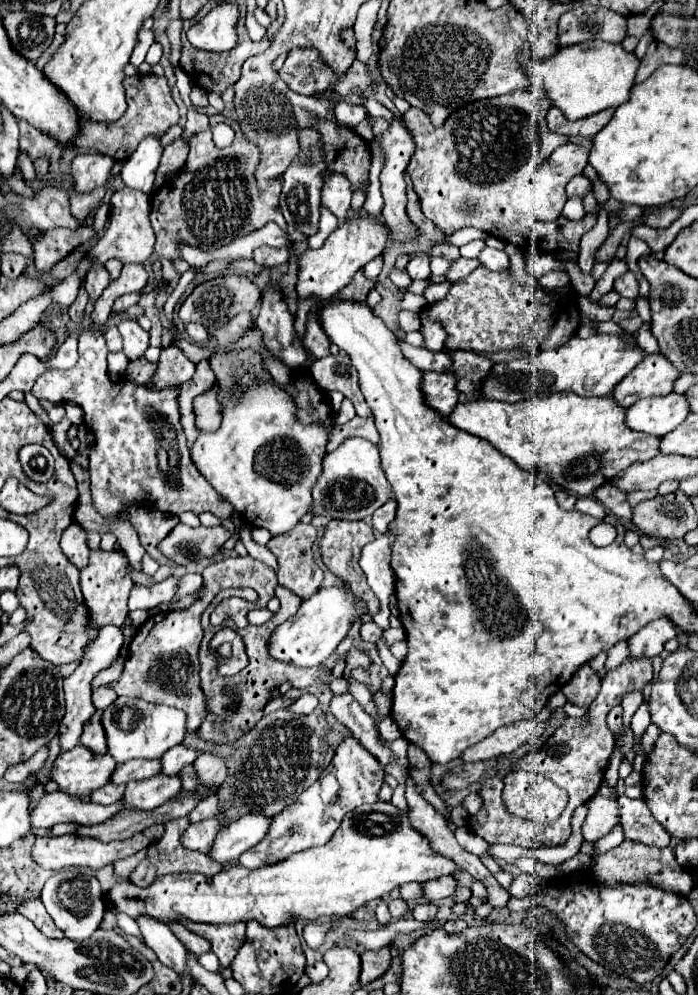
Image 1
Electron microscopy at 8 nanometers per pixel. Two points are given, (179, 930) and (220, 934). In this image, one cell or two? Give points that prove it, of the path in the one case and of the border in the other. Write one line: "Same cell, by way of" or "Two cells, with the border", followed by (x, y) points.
Two cells, with the border (186, 924), (186, 927), (191, 932), (198, 934), (201, 938), (204, 938), (209, 943), (210, 951)

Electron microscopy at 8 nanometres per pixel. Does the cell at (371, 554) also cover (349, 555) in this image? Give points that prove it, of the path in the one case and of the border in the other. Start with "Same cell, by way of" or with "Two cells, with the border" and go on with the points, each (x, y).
Two cells, with the border (373, 617), (381, 611), (380, 600), (368, 585), (359, 560), (363, 546), (372, 542), (376, 538), (376, 534)

